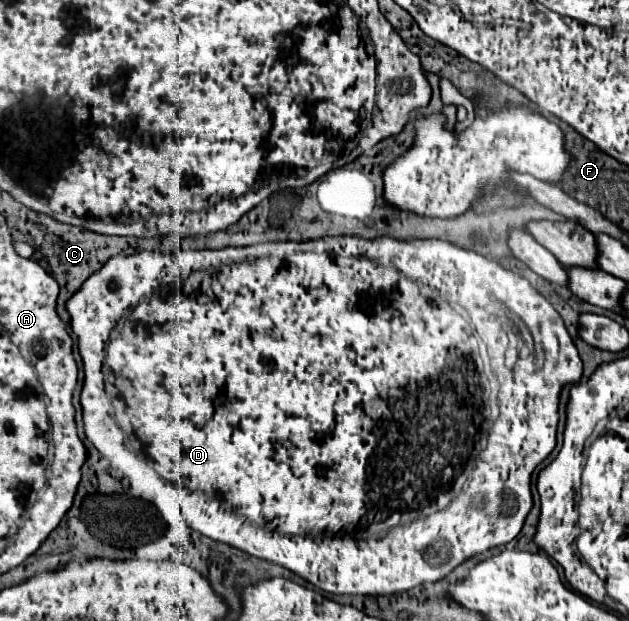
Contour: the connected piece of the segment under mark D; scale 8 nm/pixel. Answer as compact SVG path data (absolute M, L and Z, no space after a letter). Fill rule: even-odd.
M325 236L325 238L319 238L319 248L317 248L317 242L263 242L263 244L257 244L257 246L243 246L243 248L237 248L237 246L227 246L227 248L221 248L221 250L187 250L183 252L179 250L177 254L177 266L175 266L175 254L163 254L163 252L149 252L149 250L143 250L143 252L137 252L137 254L131 254L131 256L125 256L125 254L117 254L113 258L109 258L101 270L93 272L85 282L83 282L83 288L79 288L69 300L67 300L67 312L71 316L71 328L73 332L77 334L77 342L79 342L79 354L83 358L83 368L85 368L85 382L83 382L83 390L81 390L81 406L83 406L83 424L85 424L85 434L87 438L95 444L95 448L109 460L109 410L113 410L113 418L115 422L119 424L119 428L123 428L123 432L133 438L139 448L145 452L145 460L151 464L151 468L165 480L173 482L175 486L183 488L185 490L185 496L183 496L183 504L181 504L181 510L183 510L183 516L187 518L187 524L191 530L195 532L201 532L203 536L209 536L213 540L219 540L219 542L225 542L225 544L231 544L247 554L253 554L257 556L259 552L275 552L275 560L271 560L273 564L279 564L291 572L295 572L297 576L301 576L303 580L311 582L313 586L317 586L319 590L323 592L329 592L329 594L369 594L369 596L379 596L379 594L397 594L397 592L407 592L415 586L421 586L421 584L427 584L427 582L437 582L441 578L445 578L447 574L451 574L459 564L463 564L467 558L475 556L475 554L481 554L493 546L501 546L501 544L507 544L511 542L523 528L523 522L533 506L533 494L531 494L531 474L533 470L537 468L537 464L541 464L549 454L551 450L555 448L555 432L557 432L557 422L559 422L559 392L561 392L561 386L567 384L567 382L577 382L581 378L581 372L583 372L583 366L581 366L581 358L577 354L577 348L571 340L571 336L567 334L565 330L565 324L563 324L563 318L557 314L557 310L545 300L545 296L541 296L523 276L519 276L517 272L511 272L509 268L501 266L499 262L495 262L493 258L487 258L475 250L469 250L469 248L461 248L457 244L451 244L447 240L437 240L437 238L425 238L425 240L399 240L399 238L391 238L391 236L379 236L379 238L373 238L373 240L367 240L367 238L361 238L361 236ZM267 246L281 246L279 254L273 254L273 252L267 252ZM227 252L245 252L247 254L255 254L255 258L239 258L239 260L231 260L227 256ZM495 302L499 302L501 306L505 306L509 312L517 314L525 326L529 328L533 340L535 340L535 348L537 348L537 356L535 358L529 358L527 362L517 362L513 368L505 364L505 350L507 350L507 334L503 330L495 330L495 322L491 322L491 314L497 312L495 310ZM123 316L123 326L119 330L119 334L115 332L109 340L107 340L107 334L111 332L111 328L115 326L115 322ZM177 348L183 348L183 356L179 356ZM177 358L185 358L185 364L175 364ZM101 366L103 366L103 372L105 372L105 388L113 388L115 396L113 398L107 398L105 392L103 392L103 372L101 372ZM479 410L479 432L477 432L477 424L475 424L475 414ZM475 480L475 488L467 488L469 482Z

